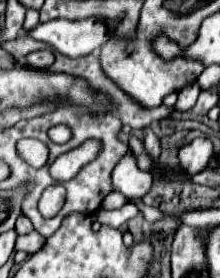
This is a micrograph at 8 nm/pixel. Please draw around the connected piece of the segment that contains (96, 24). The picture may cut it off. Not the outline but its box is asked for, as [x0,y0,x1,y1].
[26,19,116,57]

